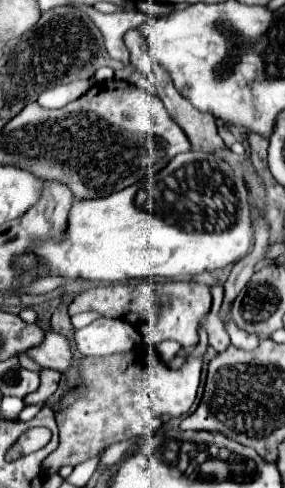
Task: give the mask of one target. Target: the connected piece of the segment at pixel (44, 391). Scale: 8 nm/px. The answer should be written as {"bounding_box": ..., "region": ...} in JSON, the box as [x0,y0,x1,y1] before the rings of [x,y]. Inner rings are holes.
{"bounding_box":[25,367,61,405],"region":[[[43,367],[43,369],[41,369],[41,387],[39,387],[39,391],[27,395],[25,403],[27,403],[27,405],[33,405],[33,403],[47,401],[47,399],[57,391],[59,379],[61,379],[61,373],[59,373],[59,371],[53,371],[53,369]]]}

